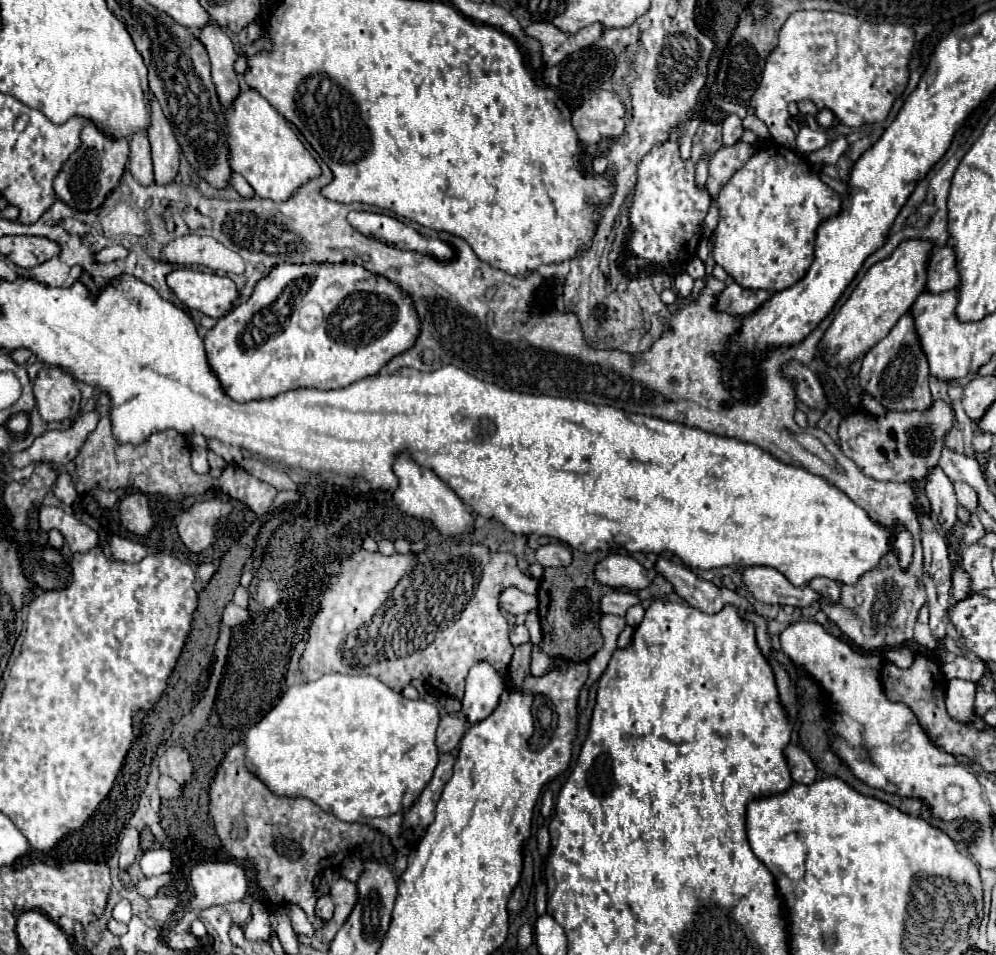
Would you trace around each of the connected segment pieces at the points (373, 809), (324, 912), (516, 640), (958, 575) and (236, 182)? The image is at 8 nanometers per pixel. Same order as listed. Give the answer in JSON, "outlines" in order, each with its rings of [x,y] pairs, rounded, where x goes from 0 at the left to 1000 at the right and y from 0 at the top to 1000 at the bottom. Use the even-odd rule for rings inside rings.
{"outlines":[[[[326,706],[320,712],[288,720],[282,733],[258,758],[248,762],[242,777],[246,781],[248,806],[262,815],[276,834],[310,836],[340,859],[370,863],[383,869],[401,892],[409,892],[407,880],[403,877],[403,859],[439,802],[439,758],[441,743],[435,737],[411,733],[377,708]]],[[[322,938],[322,940],[318,942],[318,957],[320,957],[320,961],[324,961],[324,963],[330,963],[330,961],[334,959],[334,945],[332,945],[330,938]]],[[[521,653],[521,655],[517,655],[513,660],[513,674],[515,676],[523,676],[527,672],[531,672],[531,660],[529,660],[527,653]]],[[[967,597],[957,599],[957,612],[959,612],[959,628],[965,628],[965,624],[973,624],[973,605]]],[[[234,182],[234,197],[244,205],[244,207],[254,207],[256,199],[252,197],[252,193],[242,184],[242,182]]]]}

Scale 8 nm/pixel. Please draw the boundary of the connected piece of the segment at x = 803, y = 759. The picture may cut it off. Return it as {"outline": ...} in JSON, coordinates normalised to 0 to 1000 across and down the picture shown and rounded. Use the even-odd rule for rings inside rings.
{"outline":[[[792,779],[788,783],[788,794],[790,794],[790,802],[794,806],[796,819],[800,819],[800,821],[816,821],[818,819],[820,804],[818,804],[816,796],[812,794],[812,790],[804,781]]]}

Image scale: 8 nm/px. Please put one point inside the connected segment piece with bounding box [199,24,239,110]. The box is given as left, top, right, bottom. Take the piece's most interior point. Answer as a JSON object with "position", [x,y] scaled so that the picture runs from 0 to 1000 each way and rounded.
{"position":[221,51]}

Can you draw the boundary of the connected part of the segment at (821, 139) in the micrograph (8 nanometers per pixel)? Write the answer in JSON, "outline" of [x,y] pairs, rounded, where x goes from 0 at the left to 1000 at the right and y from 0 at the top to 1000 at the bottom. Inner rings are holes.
{"outline":[[[806,132],[800,140],[800,157],[804,161],[812,161],[816,157],[822,157],[828,151],[832,151],[830,138],[820,138],[820,136],[814,136],[812,132]]]}

